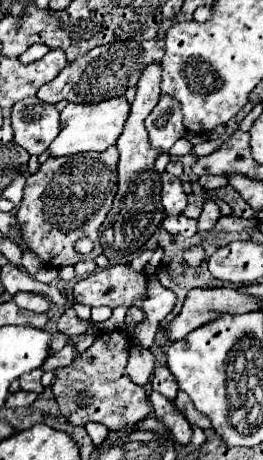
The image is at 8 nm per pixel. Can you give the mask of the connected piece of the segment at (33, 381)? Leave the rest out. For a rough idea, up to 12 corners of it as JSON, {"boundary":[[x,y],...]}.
{"boundary":[[41,369],[19,379],[23,391],[43,391]]}

